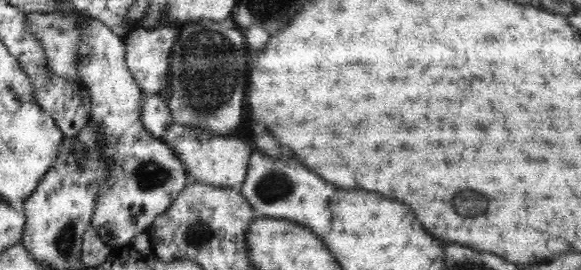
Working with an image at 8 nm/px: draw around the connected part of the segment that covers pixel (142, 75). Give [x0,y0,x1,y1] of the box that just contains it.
[125,25,180,96]

